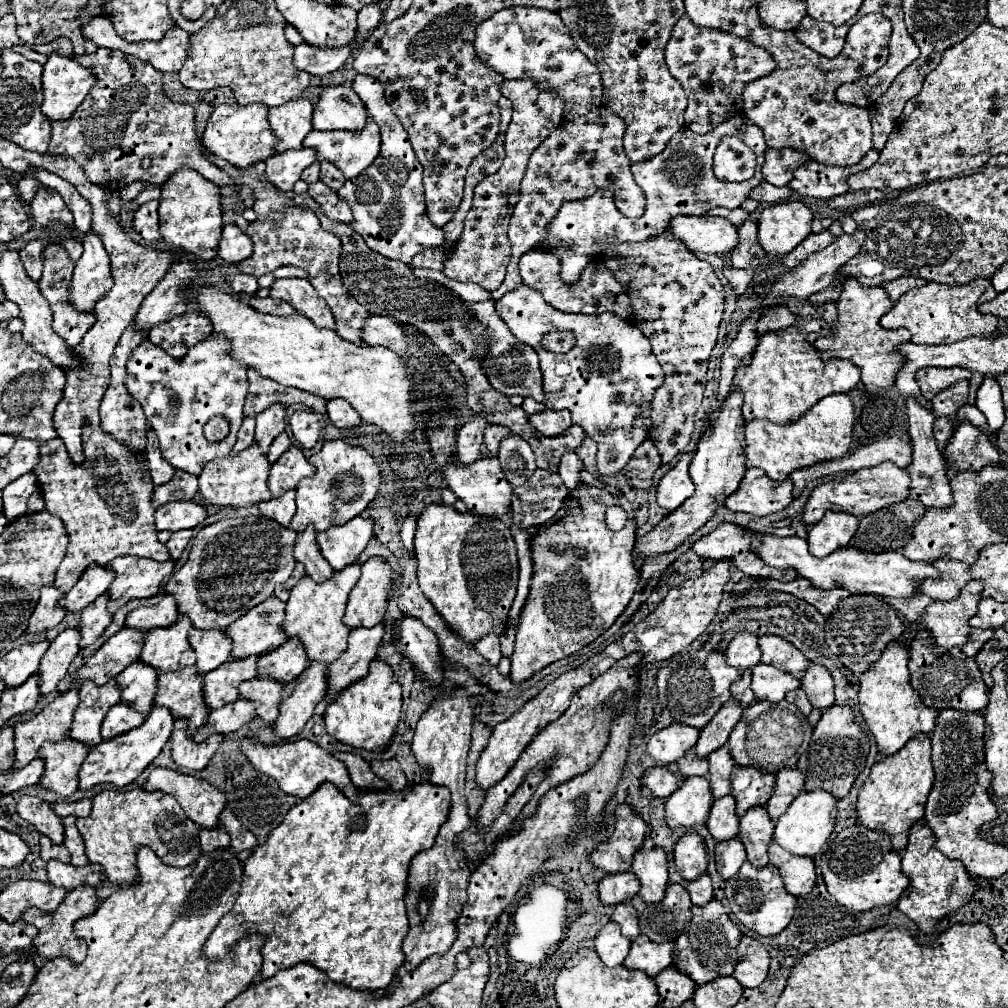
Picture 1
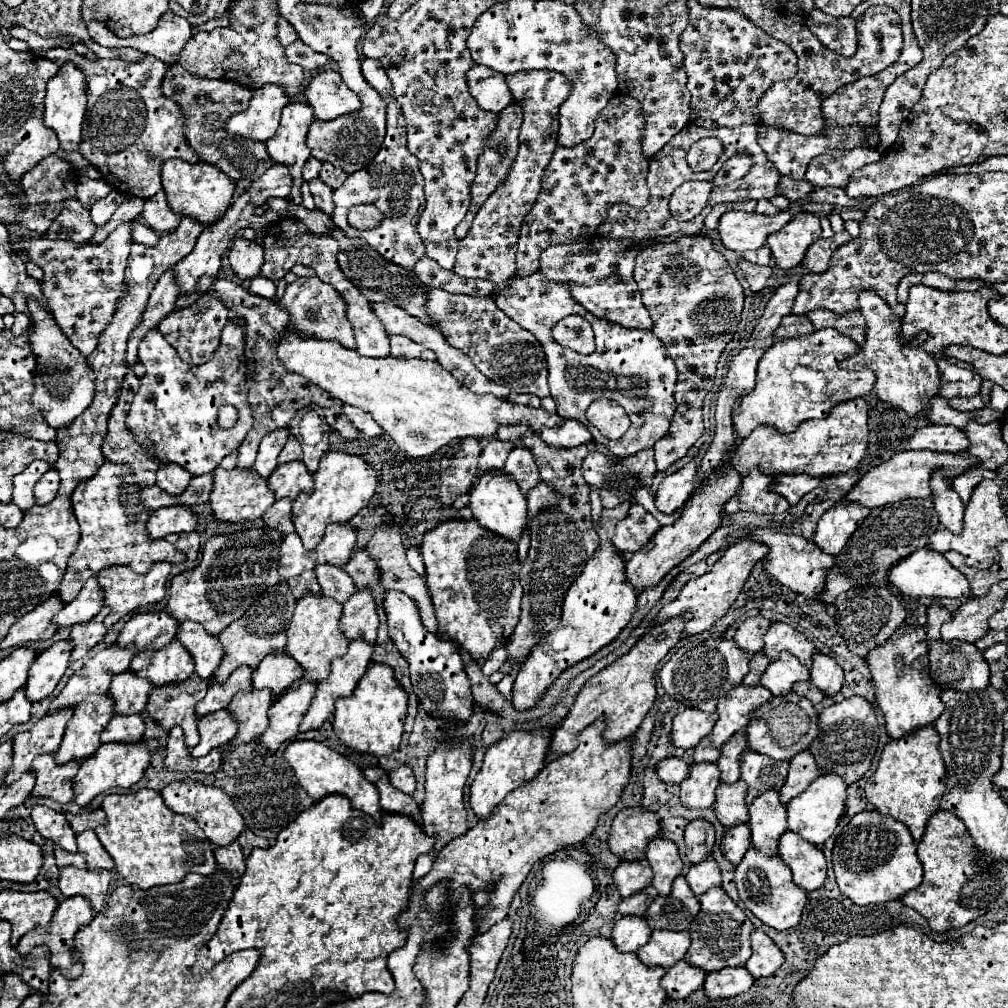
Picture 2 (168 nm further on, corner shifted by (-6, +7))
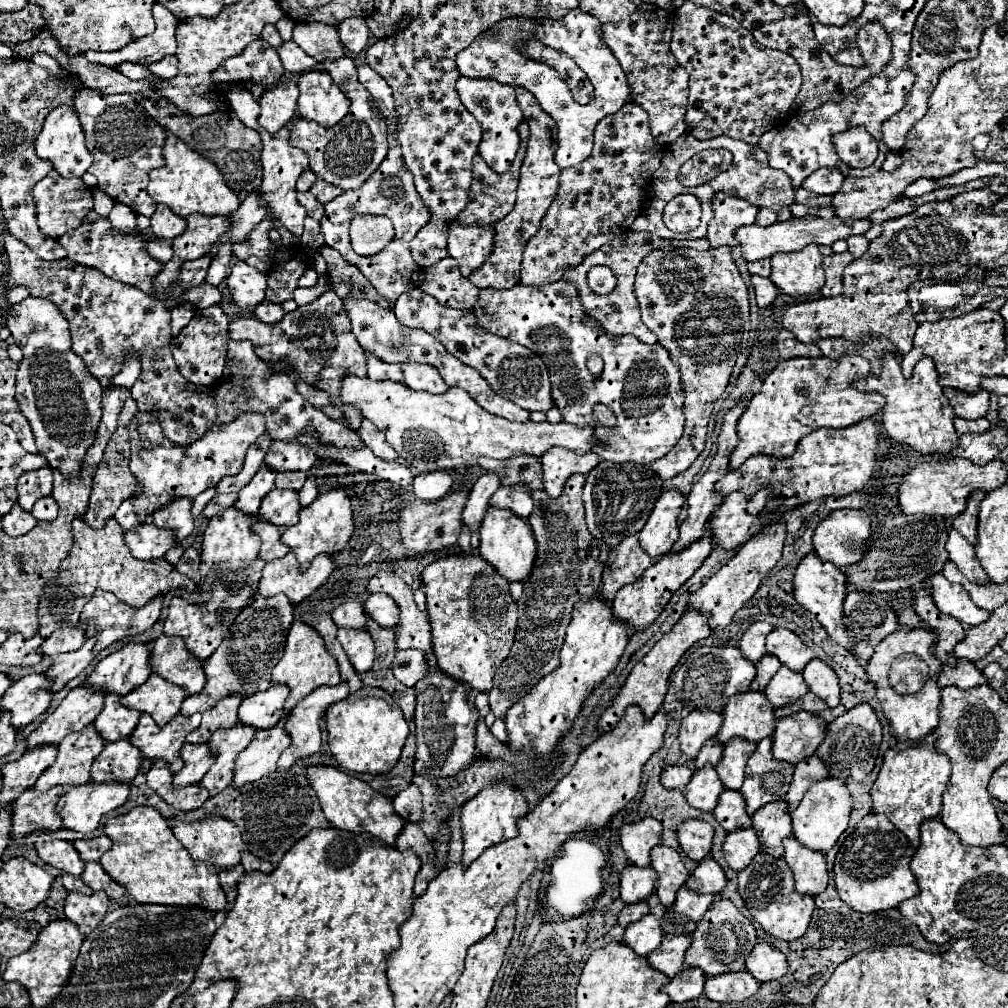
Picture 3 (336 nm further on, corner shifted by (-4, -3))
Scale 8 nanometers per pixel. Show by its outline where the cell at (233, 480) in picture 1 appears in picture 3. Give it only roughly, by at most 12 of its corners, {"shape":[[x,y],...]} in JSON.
{"shape":[[236,507],[210,519],[200,577],[242,571],[258,557],[258,517]]}

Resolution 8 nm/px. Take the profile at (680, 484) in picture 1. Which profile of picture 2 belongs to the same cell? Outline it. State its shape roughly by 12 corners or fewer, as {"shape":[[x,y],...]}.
{"shape":[[696,463],[668,475],[656,493],[662,513],[680,509],[694,491]]}

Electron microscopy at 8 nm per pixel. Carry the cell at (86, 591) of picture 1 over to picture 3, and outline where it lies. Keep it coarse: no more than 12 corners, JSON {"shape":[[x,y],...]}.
{"shape":[[62,627],[40,645],[54,657],[76,651],[86,641],[84,627]]}

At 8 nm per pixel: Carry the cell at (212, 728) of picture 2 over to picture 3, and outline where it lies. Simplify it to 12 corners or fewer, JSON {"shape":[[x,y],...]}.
{"shape":[[186,743],[176,789],[196,785],[214,763],[206,743]]}

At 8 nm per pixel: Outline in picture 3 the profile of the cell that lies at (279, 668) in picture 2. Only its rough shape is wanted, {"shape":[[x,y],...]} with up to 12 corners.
{"shape":[[288,687],[244,697],[238,723],[270,729],[280,721]]}

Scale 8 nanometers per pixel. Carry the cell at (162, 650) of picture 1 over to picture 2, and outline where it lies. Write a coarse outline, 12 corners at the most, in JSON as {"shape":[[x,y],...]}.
{"shape":[[180,641],[138,651],[130,671],[154,685],[178,683],[194,673]]}

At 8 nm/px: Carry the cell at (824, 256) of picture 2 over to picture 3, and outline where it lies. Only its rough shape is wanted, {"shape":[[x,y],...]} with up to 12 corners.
{"shape":[[848,251],[824,257],[824,297],[842,293],[842,273],[854,257]]}

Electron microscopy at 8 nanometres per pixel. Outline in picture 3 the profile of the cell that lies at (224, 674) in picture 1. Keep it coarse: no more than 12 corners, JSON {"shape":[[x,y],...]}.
{"shape":[[240,695],[208,709],[186,743],[206,743],[212,731],[238,723]]}

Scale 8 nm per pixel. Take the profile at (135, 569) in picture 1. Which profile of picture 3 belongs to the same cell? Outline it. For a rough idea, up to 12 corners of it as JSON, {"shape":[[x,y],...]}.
{"shape":[[96,591],[80,621],[96,637],[94,655],[150,629],[162,597],[132,609]]}

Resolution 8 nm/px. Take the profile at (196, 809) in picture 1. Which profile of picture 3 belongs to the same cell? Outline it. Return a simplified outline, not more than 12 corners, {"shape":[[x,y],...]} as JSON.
{"shape":[[222,817],[172,831],[192,859],[232,869],[246,849],[238,827]]}

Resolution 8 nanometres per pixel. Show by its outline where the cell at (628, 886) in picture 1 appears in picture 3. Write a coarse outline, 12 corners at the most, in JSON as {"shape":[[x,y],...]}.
{"shape":[[628,865],[620,873],[624,903],[648,899],[658,875],[652,867]]}

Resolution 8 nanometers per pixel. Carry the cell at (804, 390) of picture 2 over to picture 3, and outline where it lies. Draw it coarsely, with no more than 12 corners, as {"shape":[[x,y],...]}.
{"shape":[[788,359],[738,421],[730,469],[790,457],[820,427],[884,409],[878,393],[836,387],[834,361]]}

